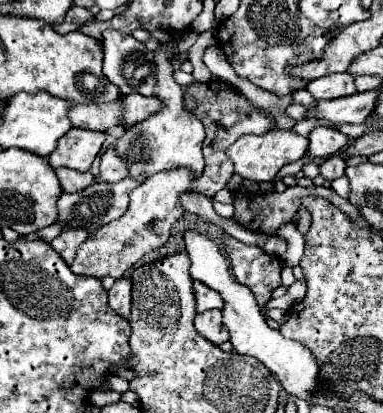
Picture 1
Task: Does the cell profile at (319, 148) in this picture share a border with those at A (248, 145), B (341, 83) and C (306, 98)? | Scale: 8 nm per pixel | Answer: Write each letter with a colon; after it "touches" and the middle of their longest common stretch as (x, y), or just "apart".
A: touches (308, 145)
B: apart
C: apart

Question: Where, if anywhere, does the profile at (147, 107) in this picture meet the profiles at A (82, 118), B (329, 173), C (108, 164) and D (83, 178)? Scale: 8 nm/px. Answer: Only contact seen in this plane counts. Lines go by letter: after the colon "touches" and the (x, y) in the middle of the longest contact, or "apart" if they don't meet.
A: touches (122, 111)
B: apart
C: apart
D: apart

